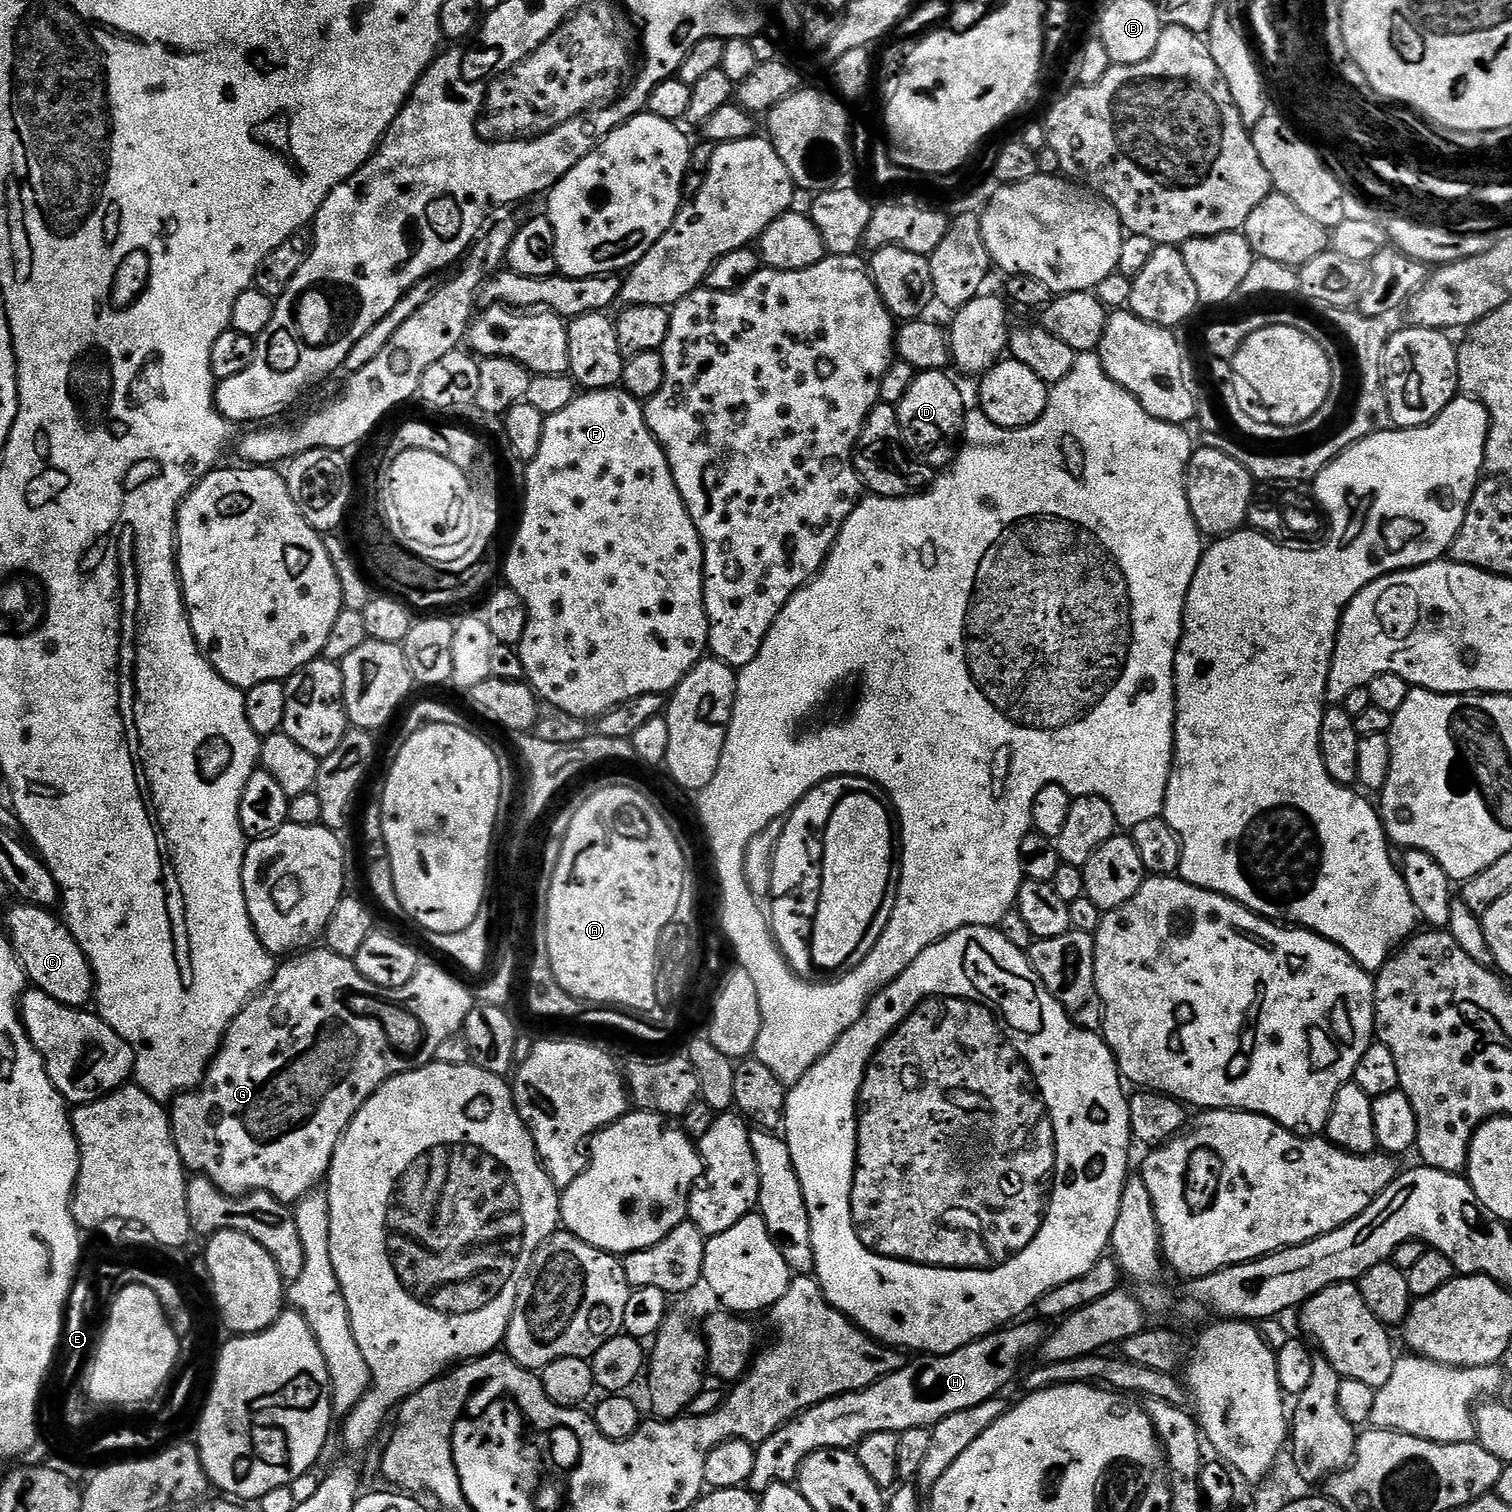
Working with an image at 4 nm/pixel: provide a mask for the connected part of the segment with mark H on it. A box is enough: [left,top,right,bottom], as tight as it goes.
[750,1323,1046,1494]

